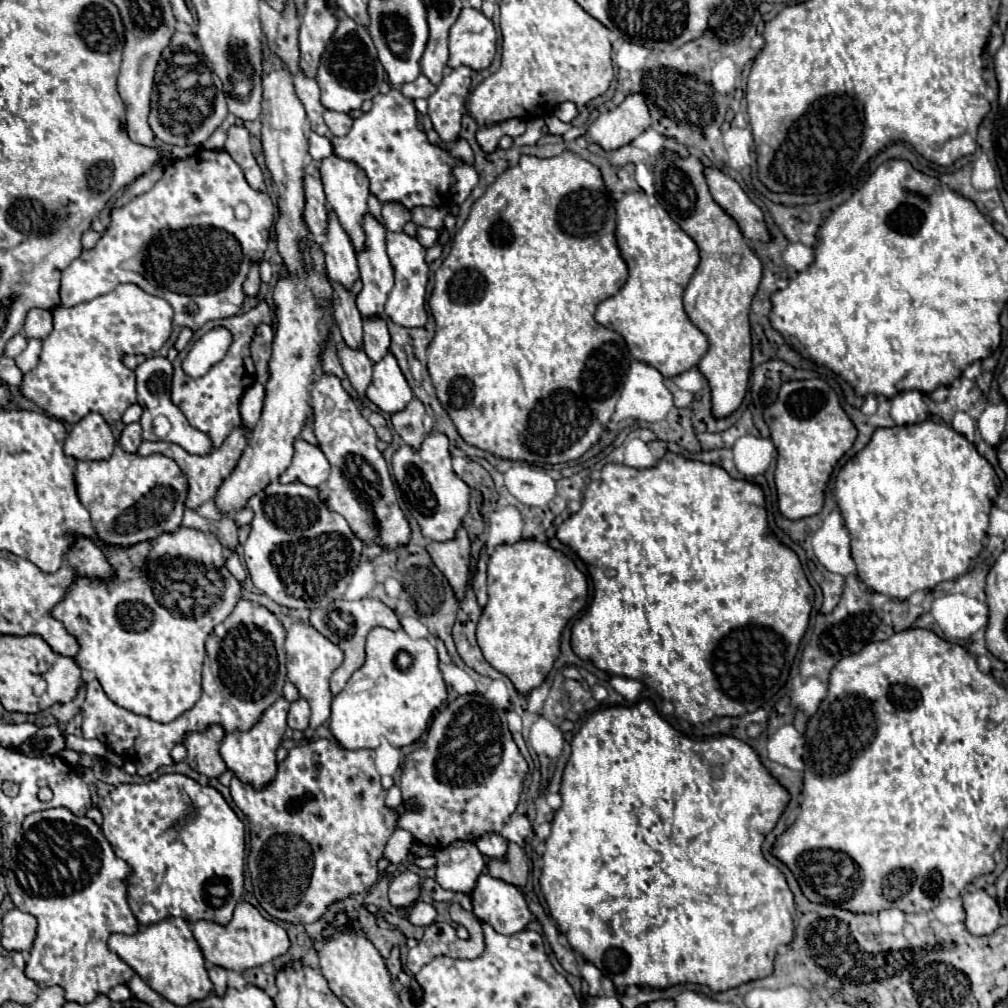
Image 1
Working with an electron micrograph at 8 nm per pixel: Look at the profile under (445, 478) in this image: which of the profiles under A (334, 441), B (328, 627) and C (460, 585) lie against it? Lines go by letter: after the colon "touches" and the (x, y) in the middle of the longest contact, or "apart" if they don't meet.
A: touches (394, 481)
B: apart
C: touches (447, 540)

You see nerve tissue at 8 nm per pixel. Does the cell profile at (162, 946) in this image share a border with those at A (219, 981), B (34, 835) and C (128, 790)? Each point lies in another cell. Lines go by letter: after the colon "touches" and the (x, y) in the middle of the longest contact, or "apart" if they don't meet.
A: touches (209, 978)
B: touches (117, 953)
C: touches (166, 918)

